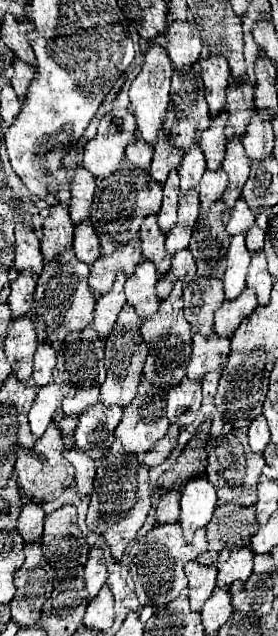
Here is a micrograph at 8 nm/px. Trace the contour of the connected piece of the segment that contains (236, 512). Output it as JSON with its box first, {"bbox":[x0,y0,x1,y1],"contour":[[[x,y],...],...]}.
{"bbox":[198,503,258,565],"contour":[[[218,503],[212,521],[206,525],[206,537],[208,537],[208,551],[198,557],[198,563],[210,565],[216,561],[218,553],[222,549],[242,549],[250,543],[252,535],[258,531],[258,521],[252,507],[242,507],[240,503]]]}

